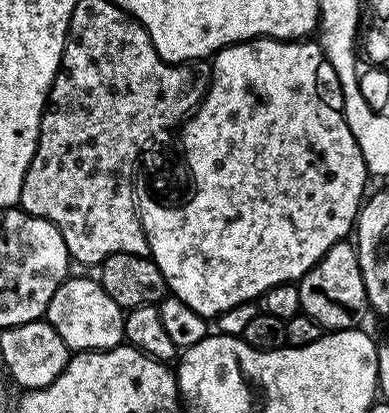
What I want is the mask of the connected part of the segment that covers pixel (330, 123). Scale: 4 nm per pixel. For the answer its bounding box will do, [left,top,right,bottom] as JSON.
[143,38,369,318]

